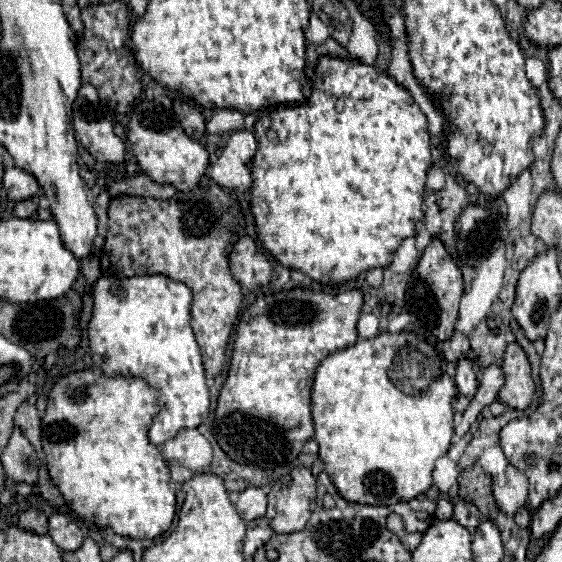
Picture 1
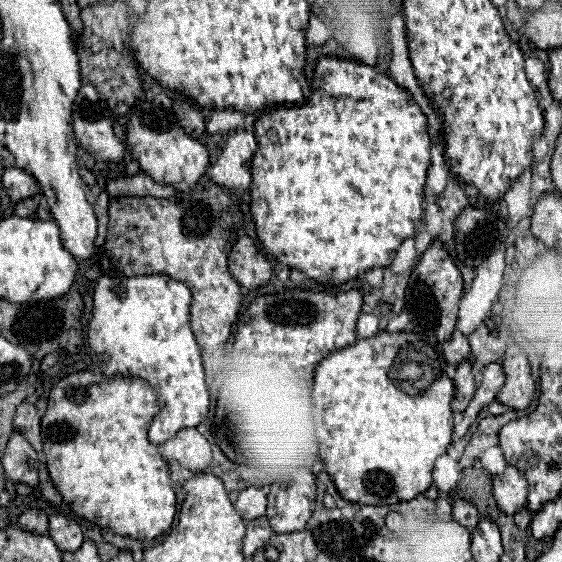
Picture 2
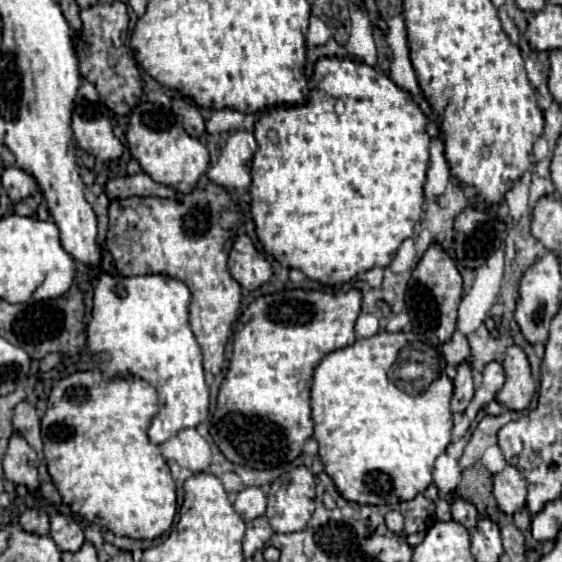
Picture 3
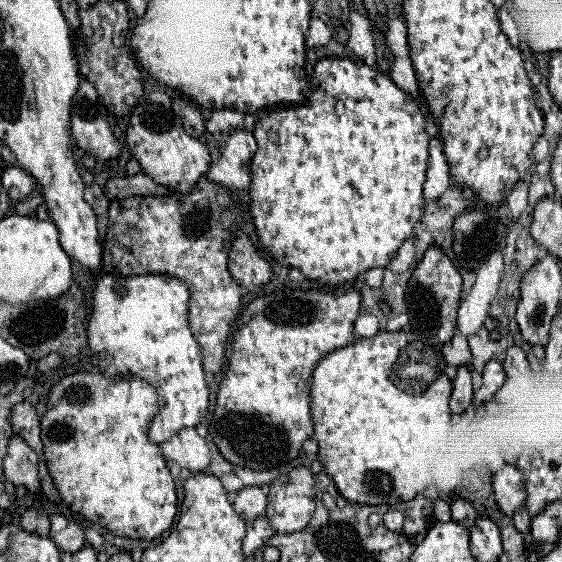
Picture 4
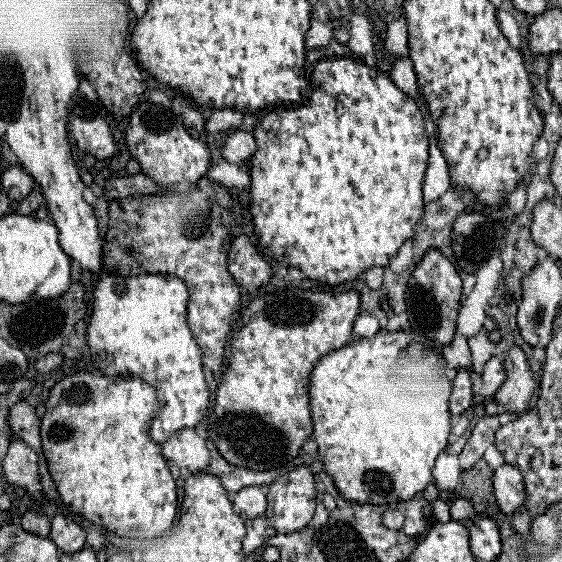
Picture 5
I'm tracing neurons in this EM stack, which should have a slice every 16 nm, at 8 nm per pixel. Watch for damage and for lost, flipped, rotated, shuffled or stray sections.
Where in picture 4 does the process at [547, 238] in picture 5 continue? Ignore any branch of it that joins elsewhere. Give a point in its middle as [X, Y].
[554, 227]

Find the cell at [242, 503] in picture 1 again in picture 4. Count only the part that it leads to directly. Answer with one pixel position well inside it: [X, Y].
[251, 503]

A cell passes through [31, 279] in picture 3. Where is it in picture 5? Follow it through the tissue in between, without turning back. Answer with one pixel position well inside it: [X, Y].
[19, 258]

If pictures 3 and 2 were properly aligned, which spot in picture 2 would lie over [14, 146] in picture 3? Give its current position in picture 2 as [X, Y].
[14, 146]

